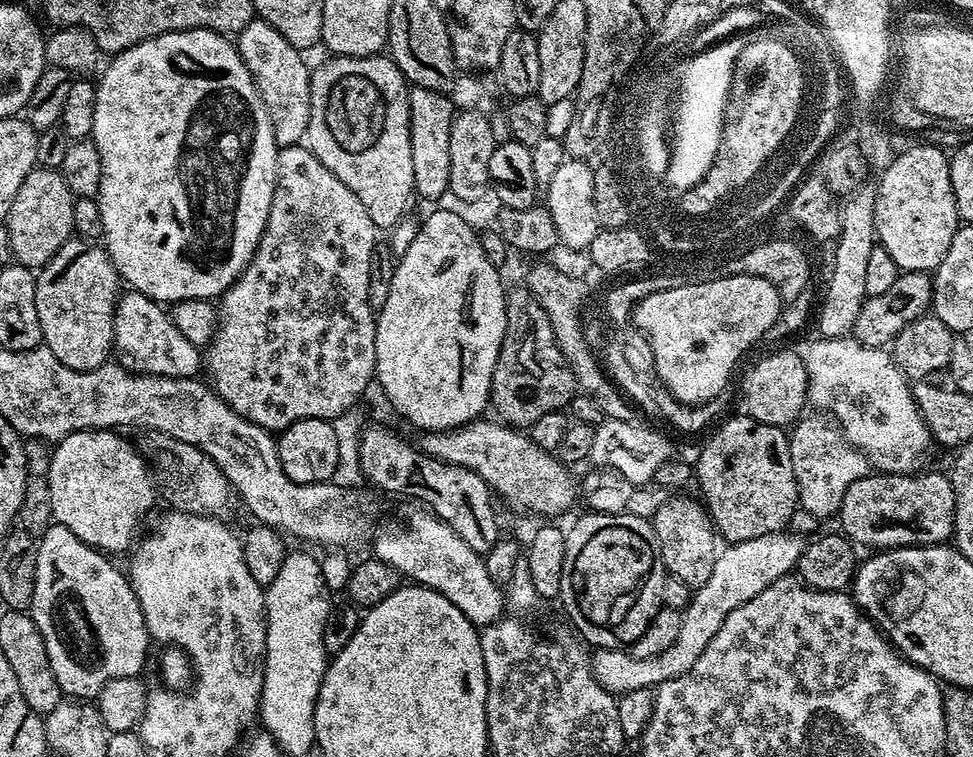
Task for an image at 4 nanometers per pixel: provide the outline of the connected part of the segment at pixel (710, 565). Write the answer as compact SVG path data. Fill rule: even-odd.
M688 494L673 495L676 496L673 500L661 503L650 519L658 538L658 550L662 554L665 573L678 578L678 582L686 582L686 586L695 590L706 586L710 573L714 571L718 533L707 507L699 499L691 500L684 495Z

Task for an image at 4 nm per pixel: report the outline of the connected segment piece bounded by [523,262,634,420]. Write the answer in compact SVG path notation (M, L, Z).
M536 262L532 269L525 274L523 283L532 297L540 303L546 318L552 327L556 345L562 350L568 368L574 374L576 387L585 396L589 396L602 414L609 420L632 420L633 405L609 379L608 373L602 367L601 361L592 353L590 345L584 341L584 328L580 325L580 307L588 296L587 283L578 278L570 278L570 274L561 274L547 262Z

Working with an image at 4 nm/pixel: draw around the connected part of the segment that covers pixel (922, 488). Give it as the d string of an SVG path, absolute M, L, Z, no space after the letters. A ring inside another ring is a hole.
M921 470L911 476L893 476L891 474L869 474L858 478L838 513L839 531L852 541L853 545L867 550L883 550L897 547L896 527L904 535L903 543L942 544L951 541L954 536L954 518L956 517L956 499L952 481L940 472Z

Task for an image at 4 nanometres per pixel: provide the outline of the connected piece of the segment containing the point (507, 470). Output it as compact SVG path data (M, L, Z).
M477 418L448 432L426 432L418 440L420 451L436 460L476 472L516 512L533 512L540 518L560 516L578 500L578 480L555 455L539 448L523 431L495 419Z

